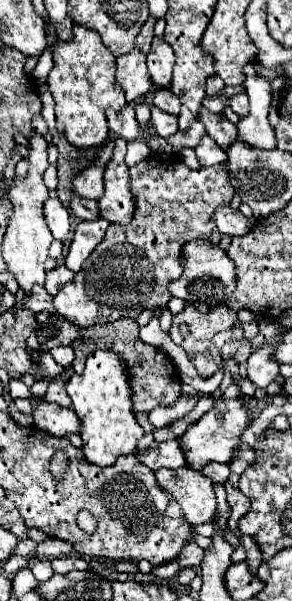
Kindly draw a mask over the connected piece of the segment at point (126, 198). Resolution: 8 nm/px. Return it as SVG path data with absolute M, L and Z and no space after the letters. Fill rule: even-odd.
M116 138L114 156L104 172L104 196L98 200L100 216L108 222L128 224L136 210L136 198L130 190L130 172L124 162L126 142Z

